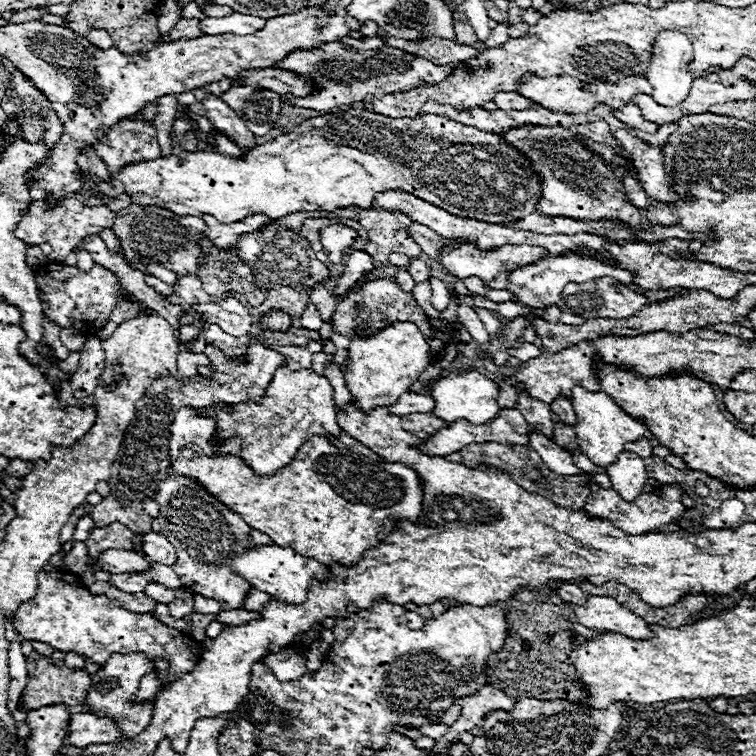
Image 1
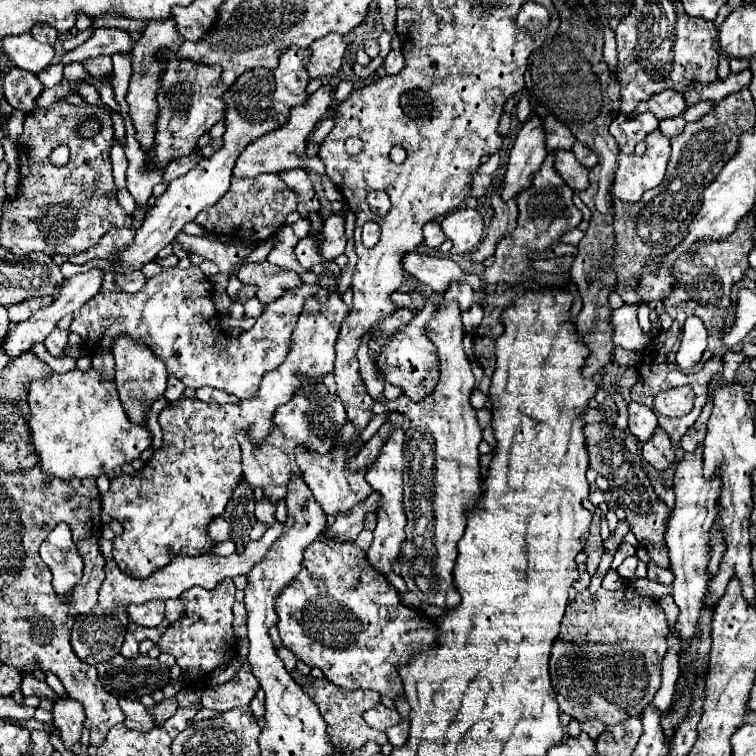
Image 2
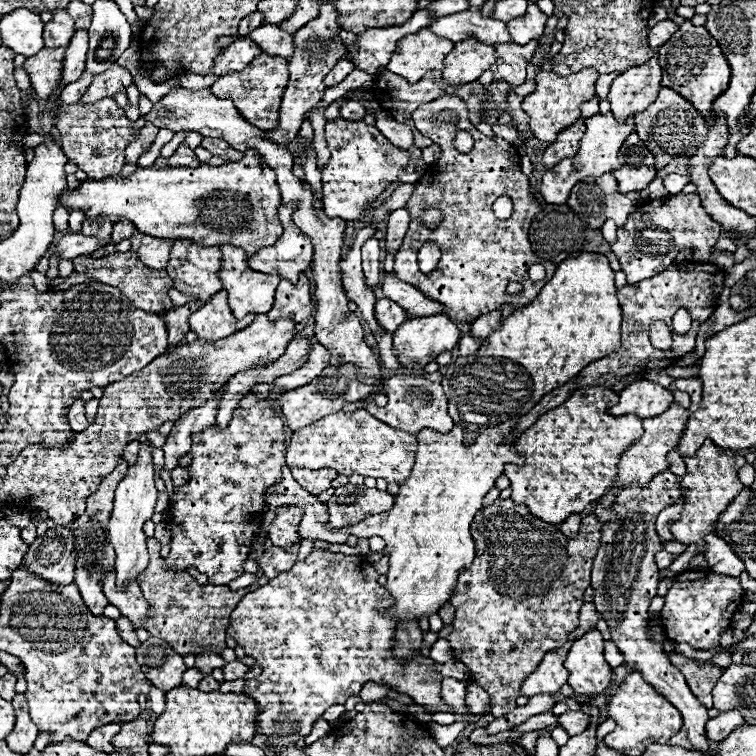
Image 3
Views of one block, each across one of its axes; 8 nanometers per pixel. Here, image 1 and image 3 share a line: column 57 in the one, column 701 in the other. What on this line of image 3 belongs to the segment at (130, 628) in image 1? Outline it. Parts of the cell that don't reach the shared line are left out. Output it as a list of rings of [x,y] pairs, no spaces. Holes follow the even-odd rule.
[[[682,572],[674,578],[674,586],[664,596],[666,604],[660,612],[660,622],[666,638],[674,642],[686,642],[694,650],[710,650],[718,646],[720,634],[732,624],[736,610],[744,604],[744,590],[734,576],[722,576],[714,572]]]

